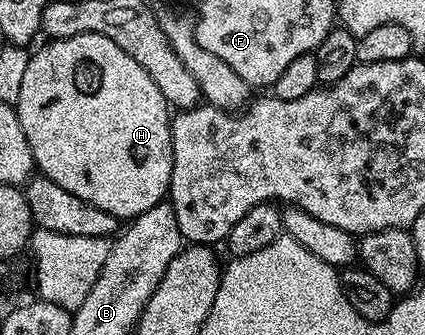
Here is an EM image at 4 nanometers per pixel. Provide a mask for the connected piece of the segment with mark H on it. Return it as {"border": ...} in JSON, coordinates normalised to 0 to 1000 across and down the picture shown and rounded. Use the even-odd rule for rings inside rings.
{"border":[[[235,99],[129,116],[106,134],[73,161],[38,310],[82,501],[141,564],[160,564],[169,588],[188,588],[188,600],[207,600],[207,612],[226,612],[282,660],[315,654],[384,603],[405,528],[405,331],[367,266],[367,242],[273,122]]]}

